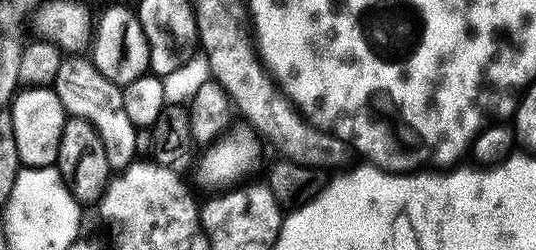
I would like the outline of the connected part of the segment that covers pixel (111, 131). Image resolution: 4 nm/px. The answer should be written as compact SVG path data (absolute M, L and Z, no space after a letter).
M65 57L58 68L54 89L62 100L65 111L71 117L90 120L90 124L94 124L98 136L102 136L102 148L106 148L106 160L113 171L123 170L137 157L138 127L132 123L130 116L126 116L126 104L122 104L124 91L110 80L106 80L106 76L102 76L102 72L98 72L91 57Z

